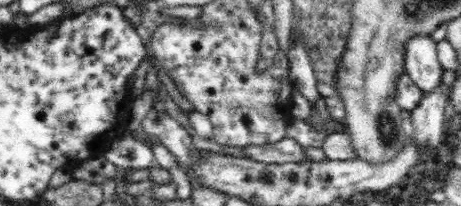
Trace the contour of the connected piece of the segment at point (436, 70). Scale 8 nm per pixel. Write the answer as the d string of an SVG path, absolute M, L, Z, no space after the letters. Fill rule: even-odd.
M415 35L406 42L404 68L423 93L432 93L440 87L444 71L438 61L436 41L431 35Z

